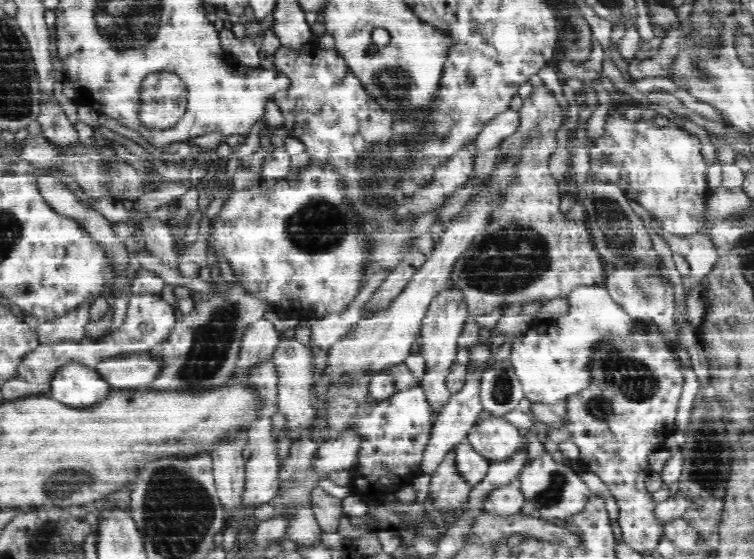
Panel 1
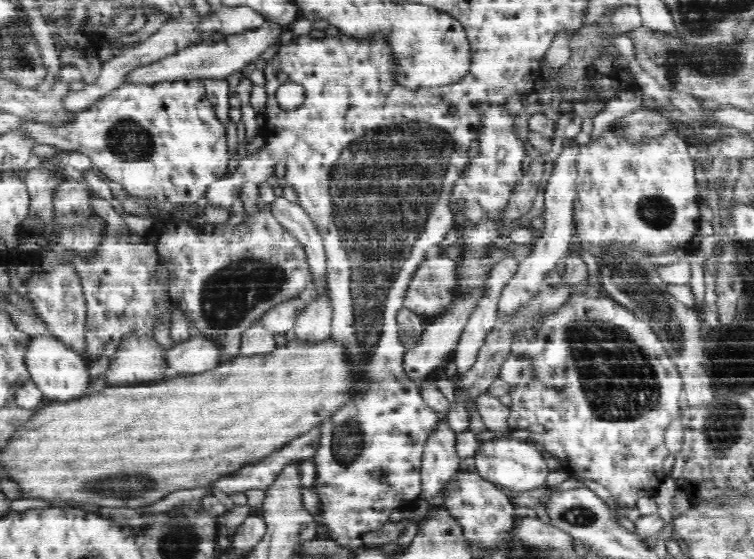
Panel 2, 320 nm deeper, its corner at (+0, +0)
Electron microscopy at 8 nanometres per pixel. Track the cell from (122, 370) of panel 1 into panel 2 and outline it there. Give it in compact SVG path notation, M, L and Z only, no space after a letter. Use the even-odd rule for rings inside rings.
M193 336L166 348L164 355L174 376L200 374L224 362L218 346L202 336Z

